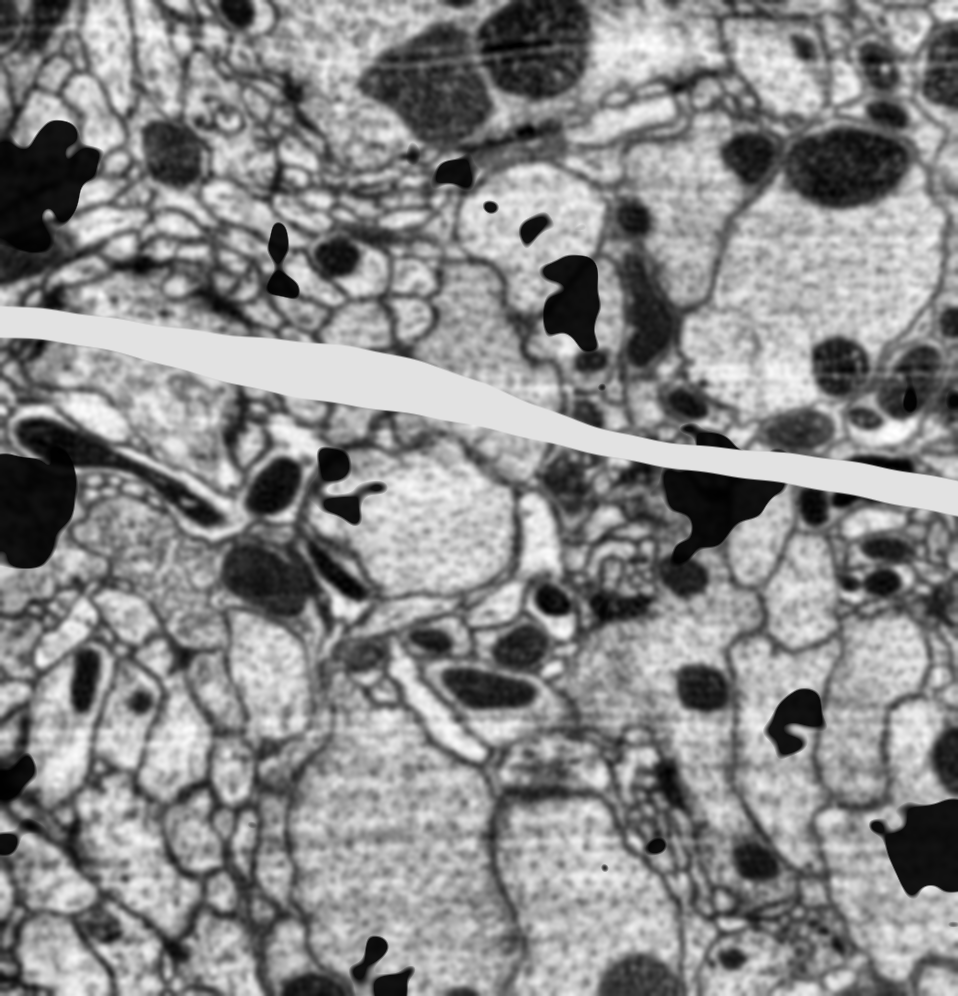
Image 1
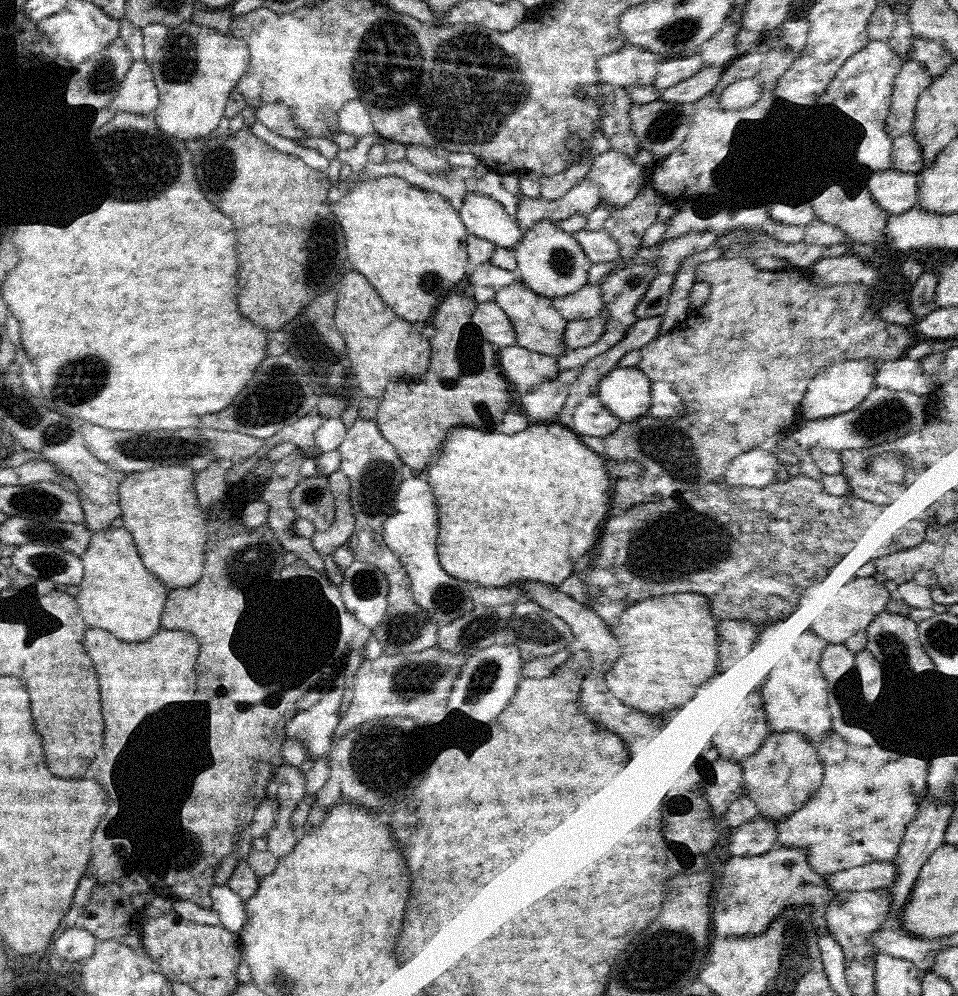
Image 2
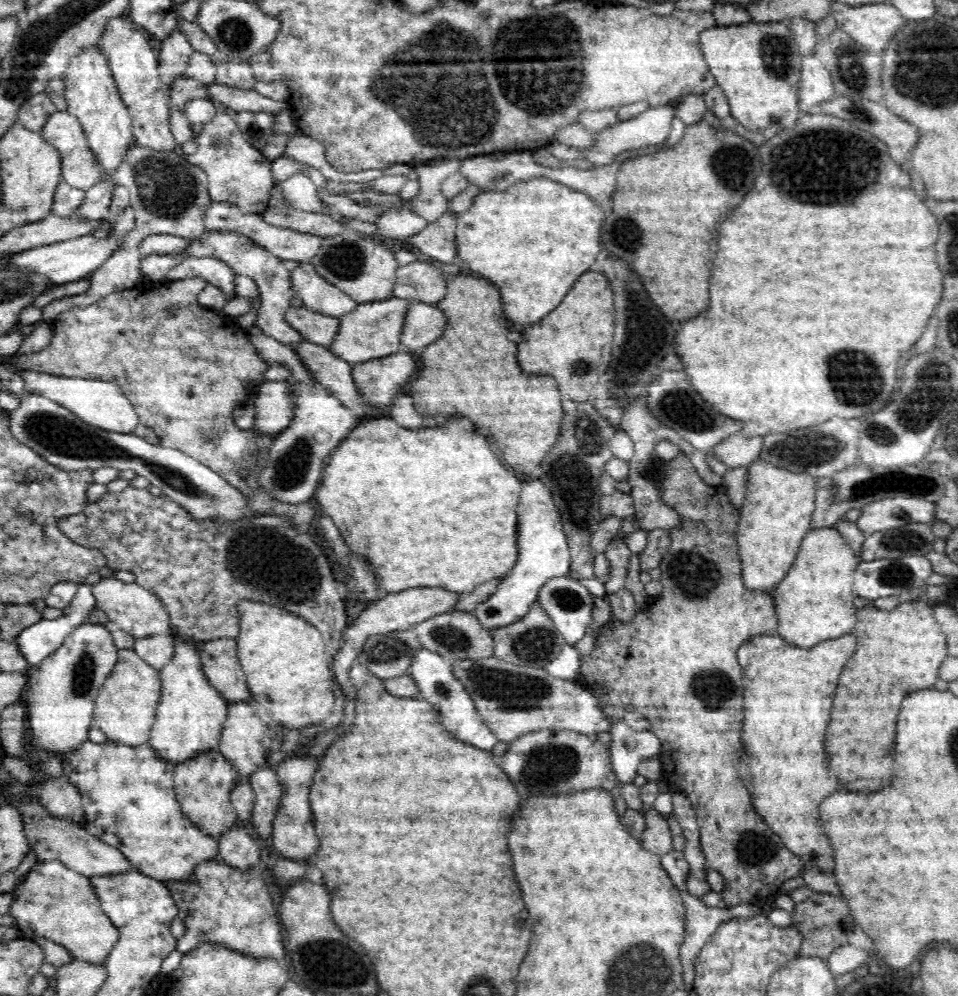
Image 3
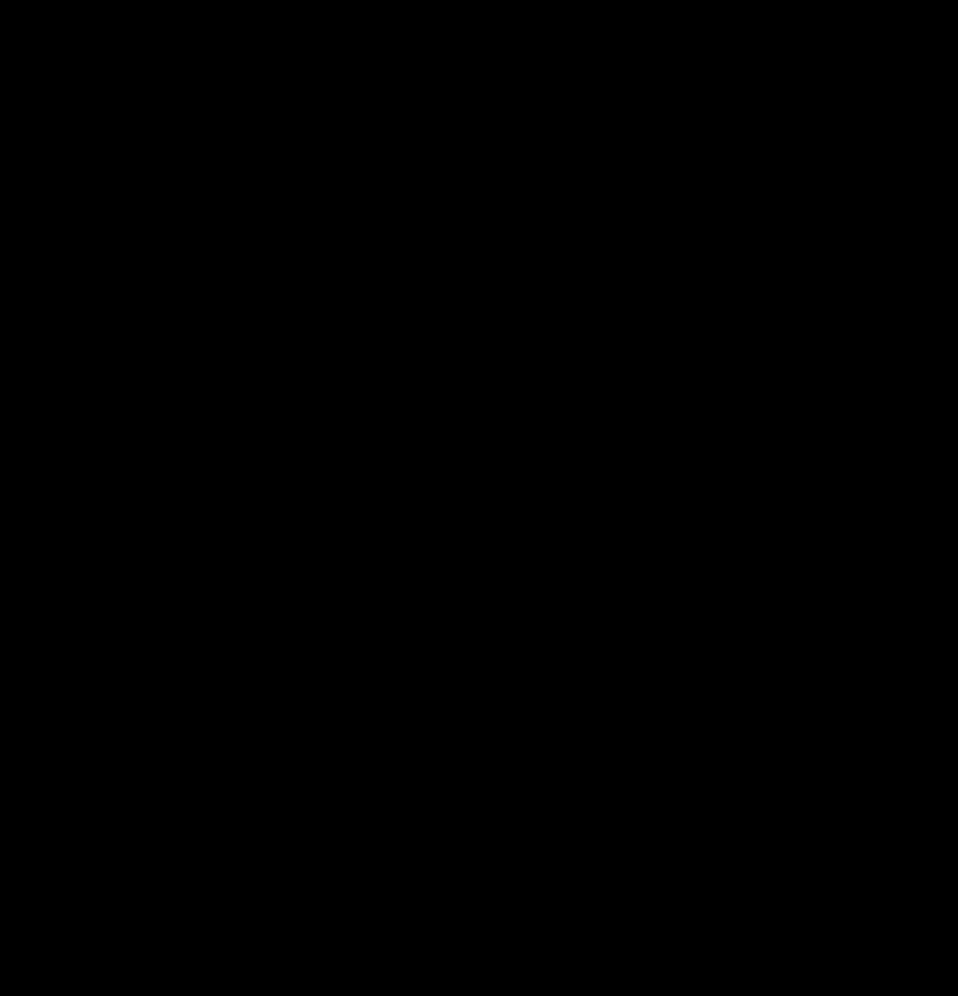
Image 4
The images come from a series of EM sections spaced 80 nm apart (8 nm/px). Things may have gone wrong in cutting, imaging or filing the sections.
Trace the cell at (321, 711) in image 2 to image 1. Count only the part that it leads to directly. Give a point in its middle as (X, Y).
(631, 759)

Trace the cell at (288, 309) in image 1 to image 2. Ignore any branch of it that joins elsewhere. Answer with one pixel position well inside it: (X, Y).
(580, 334)

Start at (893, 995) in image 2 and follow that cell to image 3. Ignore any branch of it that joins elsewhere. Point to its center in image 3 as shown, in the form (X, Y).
(77, 982)

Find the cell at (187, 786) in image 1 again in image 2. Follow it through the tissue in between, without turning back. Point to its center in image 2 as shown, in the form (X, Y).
(794, 697)

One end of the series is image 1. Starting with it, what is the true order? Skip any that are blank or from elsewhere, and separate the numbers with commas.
1, 3, 2

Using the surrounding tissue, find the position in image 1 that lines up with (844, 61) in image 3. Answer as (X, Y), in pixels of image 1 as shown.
(880, 68)

